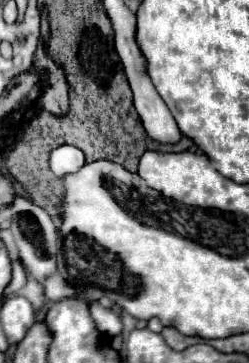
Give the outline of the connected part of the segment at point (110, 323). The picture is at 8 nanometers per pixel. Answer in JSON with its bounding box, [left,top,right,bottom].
[92,301,122,339]

